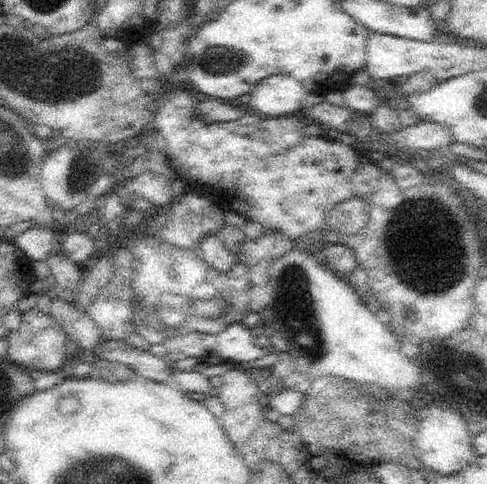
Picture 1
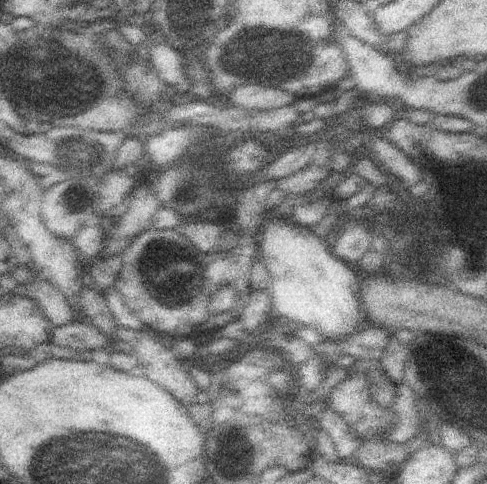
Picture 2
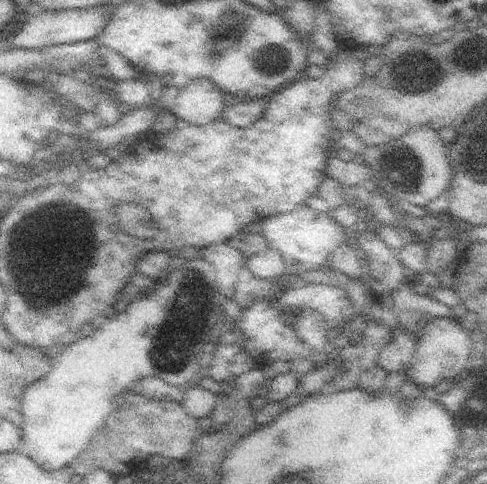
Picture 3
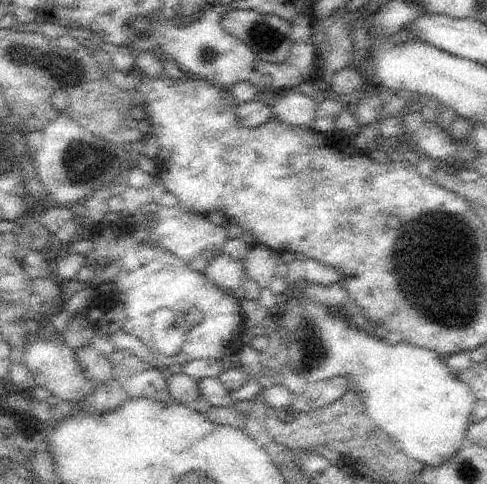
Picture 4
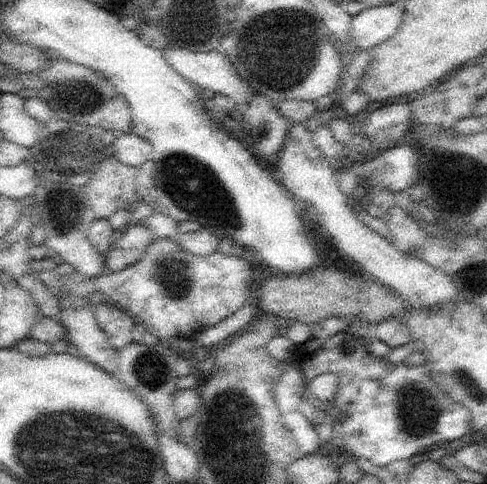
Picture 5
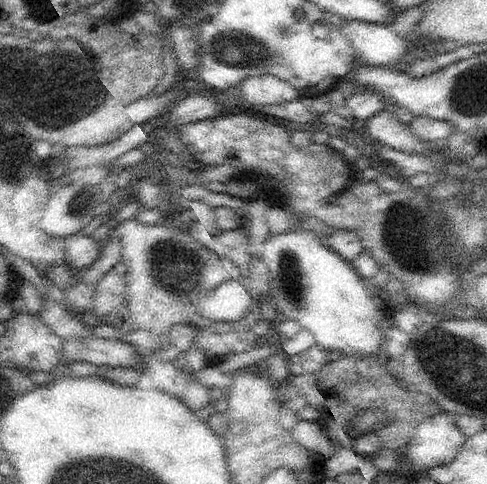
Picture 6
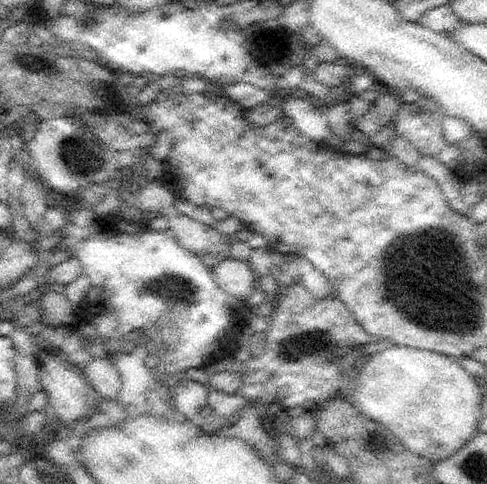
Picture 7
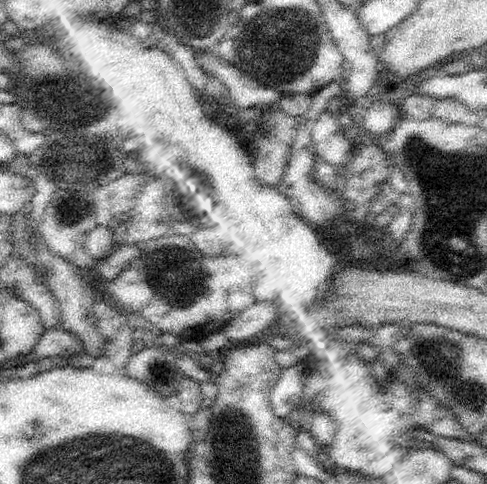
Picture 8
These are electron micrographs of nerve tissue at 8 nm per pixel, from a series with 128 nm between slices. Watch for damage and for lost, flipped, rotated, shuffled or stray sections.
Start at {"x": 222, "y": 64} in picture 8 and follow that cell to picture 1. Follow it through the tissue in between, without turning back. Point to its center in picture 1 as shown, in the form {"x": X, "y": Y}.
{"x": 280, "y": 96}

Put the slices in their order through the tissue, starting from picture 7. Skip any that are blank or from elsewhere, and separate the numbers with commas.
7, 4, 3, 1, 6, 2, 8, 5

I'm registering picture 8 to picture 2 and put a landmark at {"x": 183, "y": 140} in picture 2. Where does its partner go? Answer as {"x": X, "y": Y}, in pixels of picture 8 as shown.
{"x": 187, "y": 140}

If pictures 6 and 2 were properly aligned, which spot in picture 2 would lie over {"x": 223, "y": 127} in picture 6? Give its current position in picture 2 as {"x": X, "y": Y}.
{"x": 230, "y": 145}

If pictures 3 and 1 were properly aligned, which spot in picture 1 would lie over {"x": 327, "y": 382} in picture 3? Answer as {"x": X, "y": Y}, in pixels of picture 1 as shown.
{"x": 160, "y": 380}

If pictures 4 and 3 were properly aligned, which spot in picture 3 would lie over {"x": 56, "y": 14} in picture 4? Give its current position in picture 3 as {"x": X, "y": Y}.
{"x": 430, "y": 14}

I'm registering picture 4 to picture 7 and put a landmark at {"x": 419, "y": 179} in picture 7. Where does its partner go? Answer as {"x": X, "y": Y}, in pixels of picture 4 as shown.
{"x": 429, "y": 177}

